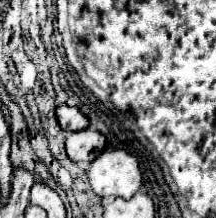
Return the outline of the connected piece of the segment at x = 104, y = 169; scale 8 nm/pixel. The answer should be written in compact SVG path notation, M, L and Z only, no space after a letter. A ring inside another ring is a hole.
M121 149L103 151L89 169L89 183L99 197L133 197L143 185L139 161Z

